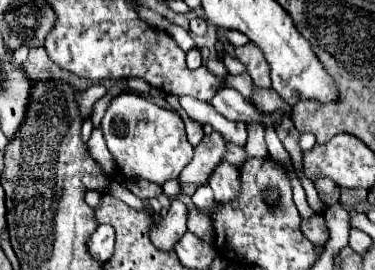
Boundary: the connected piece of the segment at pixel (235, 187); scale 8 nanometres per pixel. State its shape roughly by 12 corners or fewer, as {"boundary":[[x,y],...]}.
{"boundary":[[224,160],[208,184],[216,202],[232,202],[240,194],[240,172]]}

